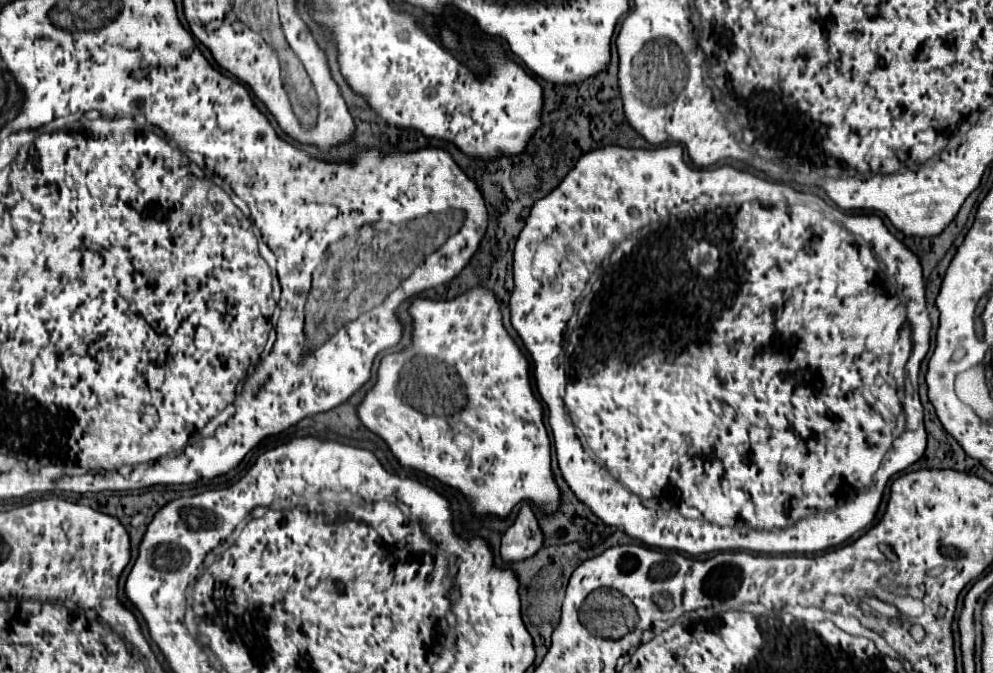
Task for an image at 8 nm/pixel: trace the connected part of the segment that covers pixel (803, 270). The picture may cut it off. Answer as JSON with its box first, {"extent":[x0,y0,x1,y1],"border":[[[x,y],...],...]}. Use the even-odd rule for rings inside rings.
{"extent":[509,145,931,555],"border":[[[615,145],[599,147],[595,151],[581,155],[575,167],[565,175],[565,179],[549,195],[535,201],[527,217],[527,223],[515,243],[513,281],[515,281],[515,287],[509,301],[511,325],[519,333],[525,349],[531,355],[537,389],[549,411],[549,427],[553,431],[555,453],[557,453],[563,479],[567,481],[575,497],[583,505],[587,505],[605,525],[623,529],[629,537],[639,539],[647,547],[675,549],[689,555],[703,555],[703,553],[717,553],[717,551],[749,551],[749,553],[775,555],[775,553],[815,553],[815,551],[841,545],[849,537],[853,537],[855,533],[863,531],[873,523],[879,511],[887,481],[895,473],[919,461],[921,455],[925,453],[927,433],[923,427],[923,406],[917,395],[917,377],[919,377],[919,365],[923,359],[911,357],[911,351],[917,349],[913,347],[911,327],[931,327],[927,301],[925,301],[925,281],[923,281],[923,271],[917,255],[887,229],[887,225],[878,215],[843,213],[841,209],[823,201],[819,195],[803,193],[785,183],[761,179],[749,171],[741,171],[731,165],[723,165],[717,169],[691,167],[683,159],[681,145],[667,145],[667,147],[655,147],[655,149],[627,149],[627,147],[615,147]],[[731,208],[739,209],[739,237],[729,235],[727,239],[723,219],[720,219],[720,216],[730,215]],[[859,235],[869,243],[863,243]],[[711,249],[719,251],[719,257],[717,257],[719,261],[713,257],[709,269],[705,271],[703,261],[705,263],[709,261]],[[877,257],[885,261],[887,273],[895,277],[899,291],[907,297],[907,309],[899,299],[895,285],[885,275],[879,275]],[[577,297],[581,299],[577,309],[577,321],[569,331],[569,337],[565,343],[565,361],[563,361],[563,367],[559,367],[557,355],[561,353],[563,331],[567,327],[567,321],[571,317]],[[627,321],[631,323],[631,331],[625,329]],[[905,365],[907,365],[909,381],[915,387],[915,393],[905,394],[906,429],[903,433]],[[917,411],[922,411],[919,417],[913,415]]]}

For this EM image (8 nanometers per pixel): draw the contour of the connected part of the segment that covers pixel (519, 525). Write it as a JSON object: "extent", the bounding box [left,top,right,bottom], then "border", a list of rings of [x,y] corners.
{"extent":[501,505,543,561],"border":[[[523,505],[515,523],[505,531],[501,539],[501,557],[505,561],[521,561],[535,555],[543,547],[543,531],[531,509]]]}

